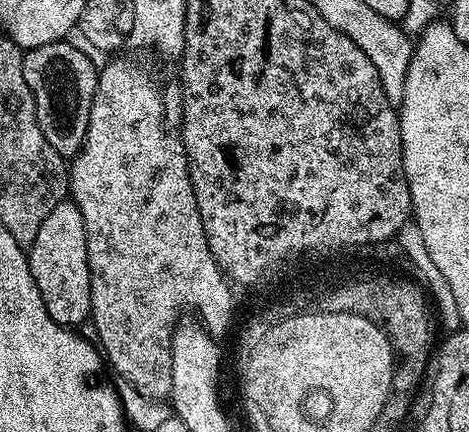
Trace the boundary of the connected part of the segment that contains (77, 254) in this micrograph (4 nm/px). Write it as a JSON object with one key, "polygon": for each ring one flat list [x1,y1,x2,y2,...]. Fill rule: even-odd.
{"polygon":[[67,199,61,201,56,207,52,207,48,219,44,219,44,224,40,226,36,239,30,244,28,260,32,279,48,307,48,315,52,315,52,319,57,325,78,327,82,320,90,317,90,268,88,267,86,228,78,206,74,204,73,200]]}

